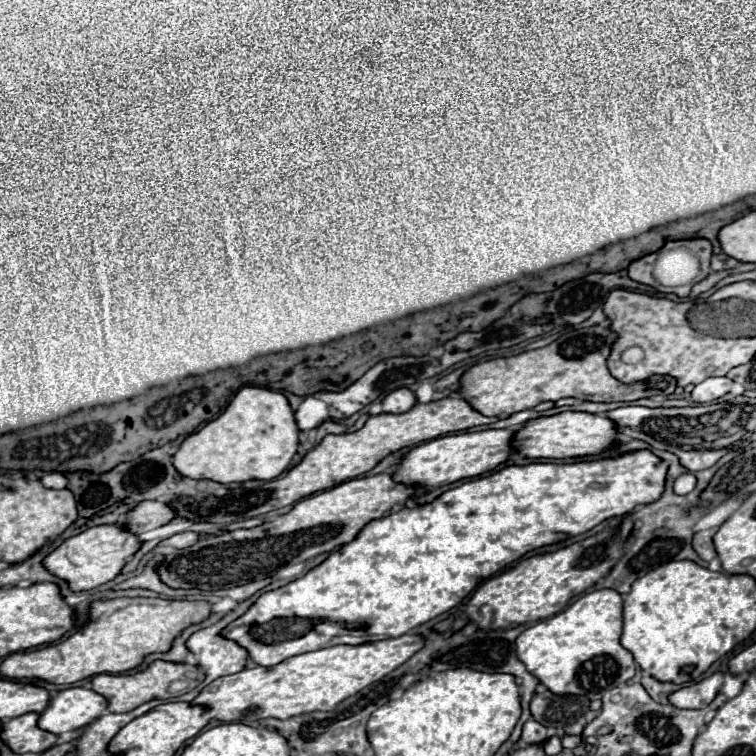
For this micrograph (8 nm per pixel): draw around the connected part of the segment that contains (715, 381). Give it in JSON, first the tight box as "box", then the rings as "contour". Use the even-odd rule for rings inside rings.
{"box":[690,378,732,404],"contour":[[[706,378],[704,382],[696,384],[690,398],[698,404],[706,404],[706,402],[714,402],[718,398],[722,398],[724,394],[728,394],[732,388],[732,380],[730,378]]]}

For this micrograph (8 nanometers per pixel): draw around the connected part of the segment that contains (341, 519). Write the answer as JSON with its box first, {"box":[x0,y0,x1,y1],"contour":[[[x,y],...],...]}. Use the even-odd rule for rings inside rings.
{"box":[156,474,412,592],"contour":[[[390,474],[346,480],[330,490],[302,498],[292,506],[290,512],[276,516],[256,528],[238,528],[220,536],[200,538],[196,544],[184,550],[170,552],[164,556],[164,562],[158,564],[156,572],[166,586],[184,590],[200,588],[208,592],[246,584],[272,576],[280,566],[304,562],[318,554],[338,550],[342,544],[354,540],[370,520],[382,518],[394,506],[404,504],[410,496],[412,488],[394,482]]]}

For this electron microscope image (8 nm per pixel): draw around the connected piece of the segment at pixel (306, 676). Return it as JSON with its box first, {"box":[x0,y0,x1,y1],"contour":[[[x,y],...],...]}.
{"box":[192,634,424,724],"contour":[[[404,634],[390,640],[366,642],[358,646],[330,646],[306,654],[298,654],[276,666],[256,666],[210,682],[192,704],[204,704],[214,712],[216,720],[222,722],[244,722],[250,724],[260,718],[280,718],[314,712],[334,710],[342,700],[354,696],[372,682],[382,680],[386,674],[402,666],[422,646],[424,636]]]}

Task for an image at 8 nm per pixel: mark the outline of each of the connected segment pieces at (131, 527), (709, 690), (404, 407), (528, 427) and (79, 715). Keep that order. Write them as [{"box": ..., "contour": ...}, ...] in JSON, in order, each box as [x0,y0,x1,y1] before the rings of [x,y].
[{"box":[122,502,176,534],"contour":[[[140,502],[130,510],[130,514],[122,516],[122,526],[132,534],[142,534],[146,530],[168,524],[176,514],[164,502]]]},{"box":[668,672,722,708],"contour":[[[714,672],[712,676],[706,676],[700,682],[694,682],[668,694],[668,702],[676,708],[706,708],[720,692],[720,686],[722,686],[722,674]]]},{"box":[382,388,416,414],"contour":[[[408,388],[392,390],[392,392],[386,394],[386,398],[382,400],[382,408],[384,408],[384,412],[392,412],[392,414],[408,412],[414,404],[416,404],[416,396],[414,396],[414,392],[408,390]]]},{"box":[510,412,616,460],"contour":[[[558,412],[554,416],[540,416],[522,424],[510,442],[516,454],[524,458],[548,458],[548,460],[562,460],[562,458],[576,458],[576,456],[590,456],[600,454],[602,450],[610,448],[616,440],[616,426],[600,414],[586,414],[586,412]]]},{"box":[38,688,106,734],"contour":[[[66,688],[50,698],[46,710],[40,712],[38,728],[52,734],[80,730],[96,720],[106,706],[106,698],[90,688]]]}]

